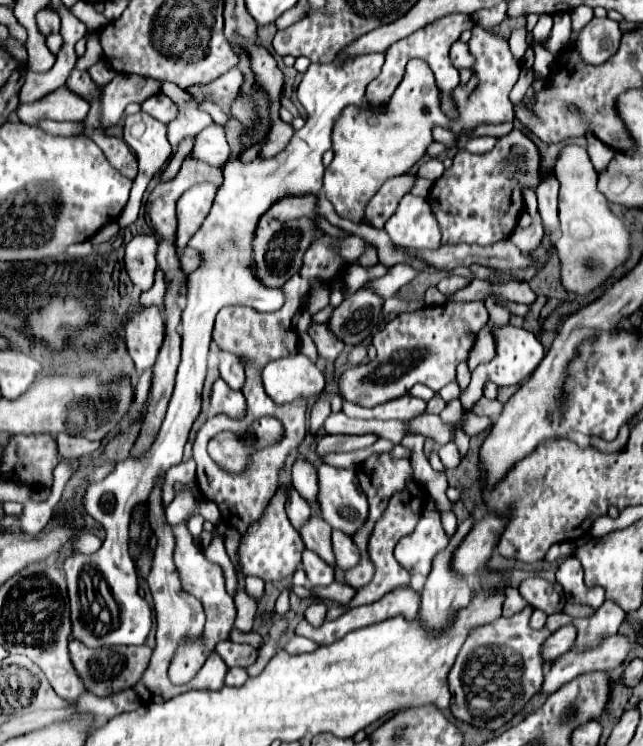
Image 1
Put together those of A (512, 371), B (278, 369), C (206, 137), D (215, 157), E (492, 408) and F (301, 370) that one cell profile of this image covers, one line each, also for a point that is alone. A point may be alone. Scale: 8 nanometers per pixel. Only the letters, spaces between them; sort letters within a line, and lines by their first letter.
A
B F
C D
E

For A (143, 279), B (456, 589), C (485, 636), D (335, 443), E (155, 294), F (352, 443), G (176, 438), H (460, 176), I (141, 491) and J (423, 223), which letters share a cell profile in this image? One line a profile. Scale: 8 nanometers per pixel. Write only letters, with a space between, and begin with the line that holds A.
A
B
C
D F
E
G I
H
J

